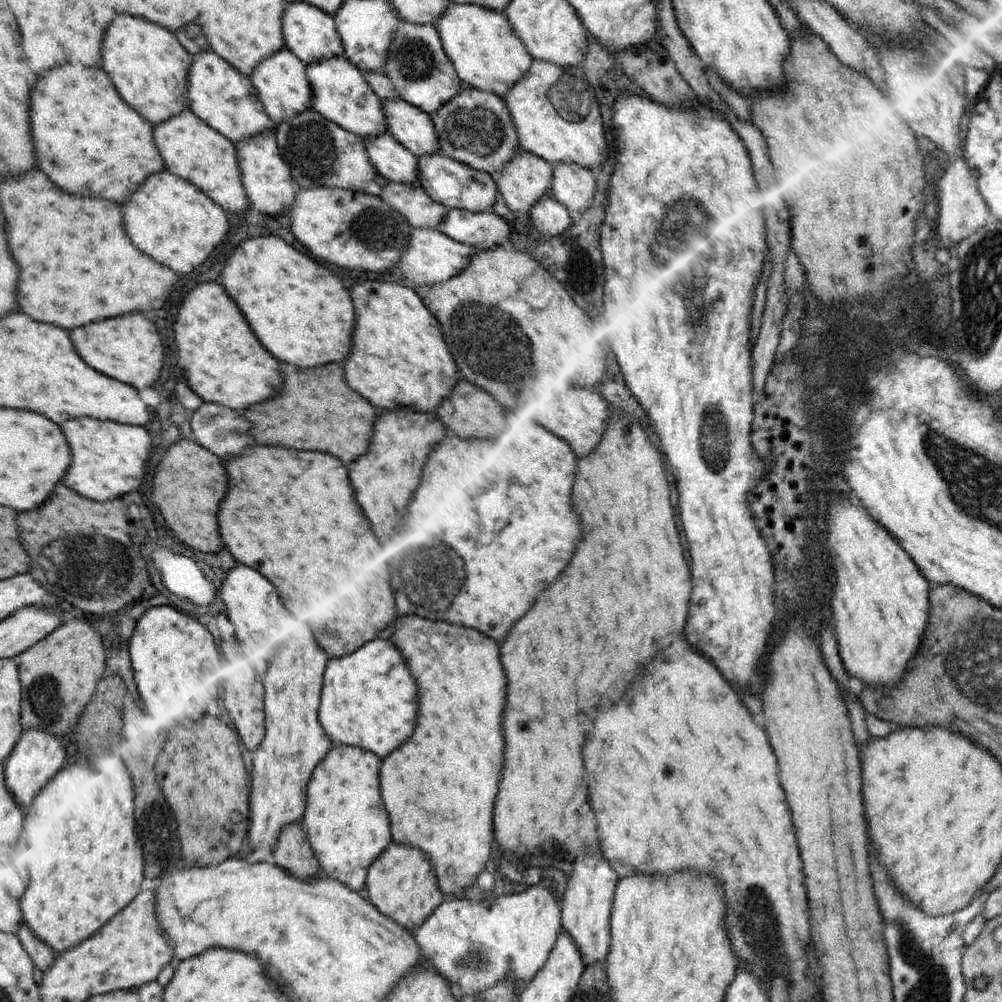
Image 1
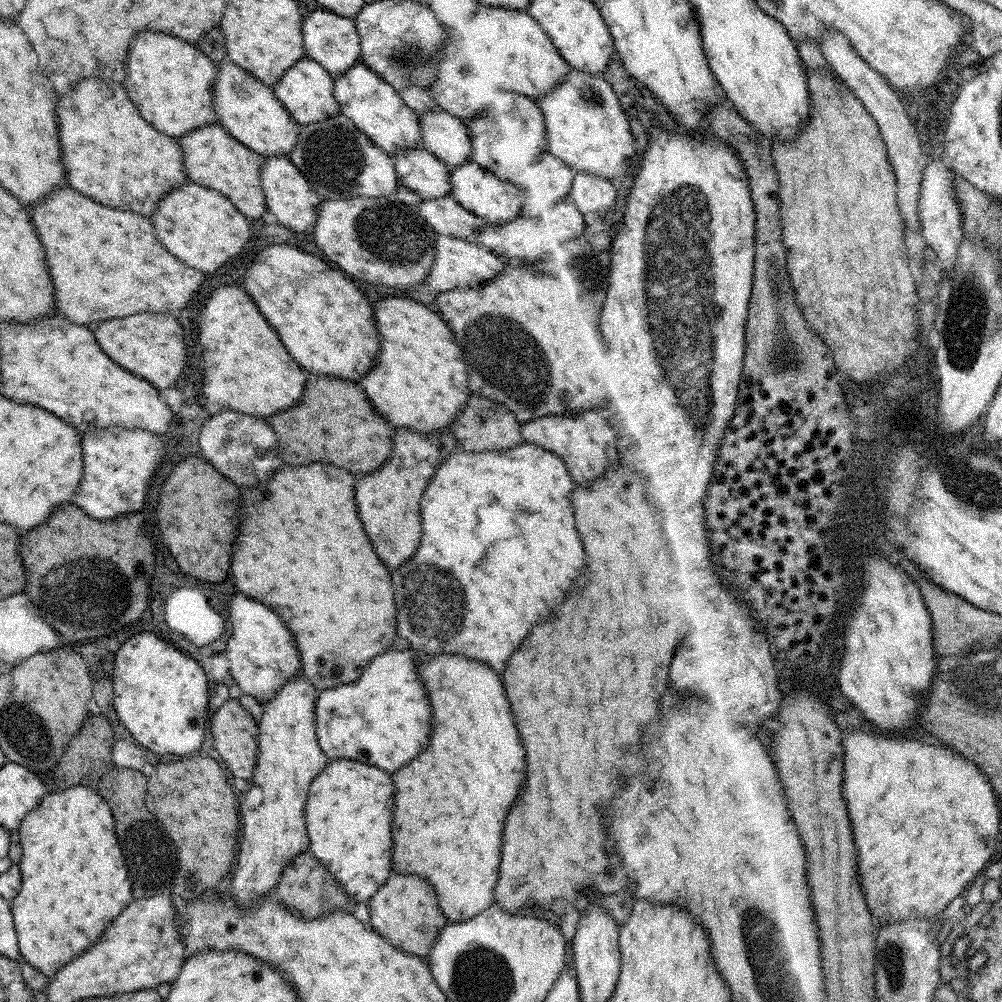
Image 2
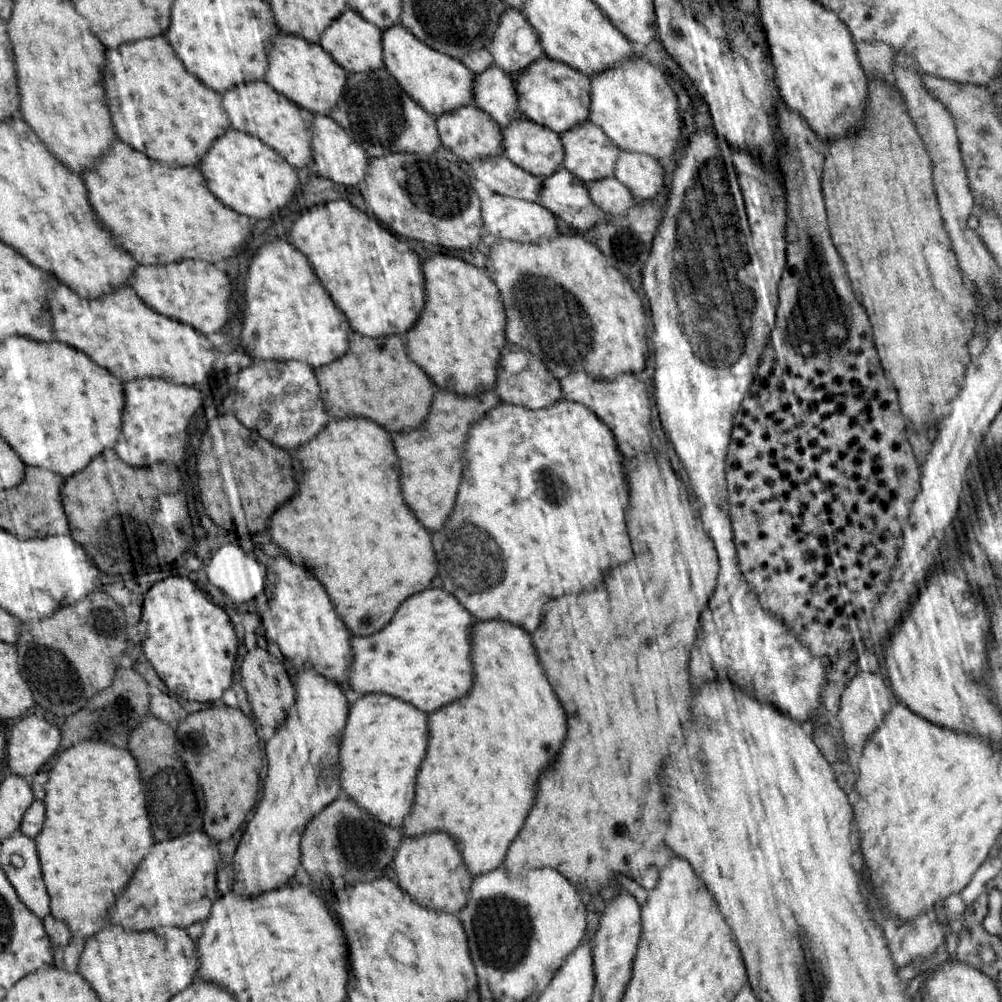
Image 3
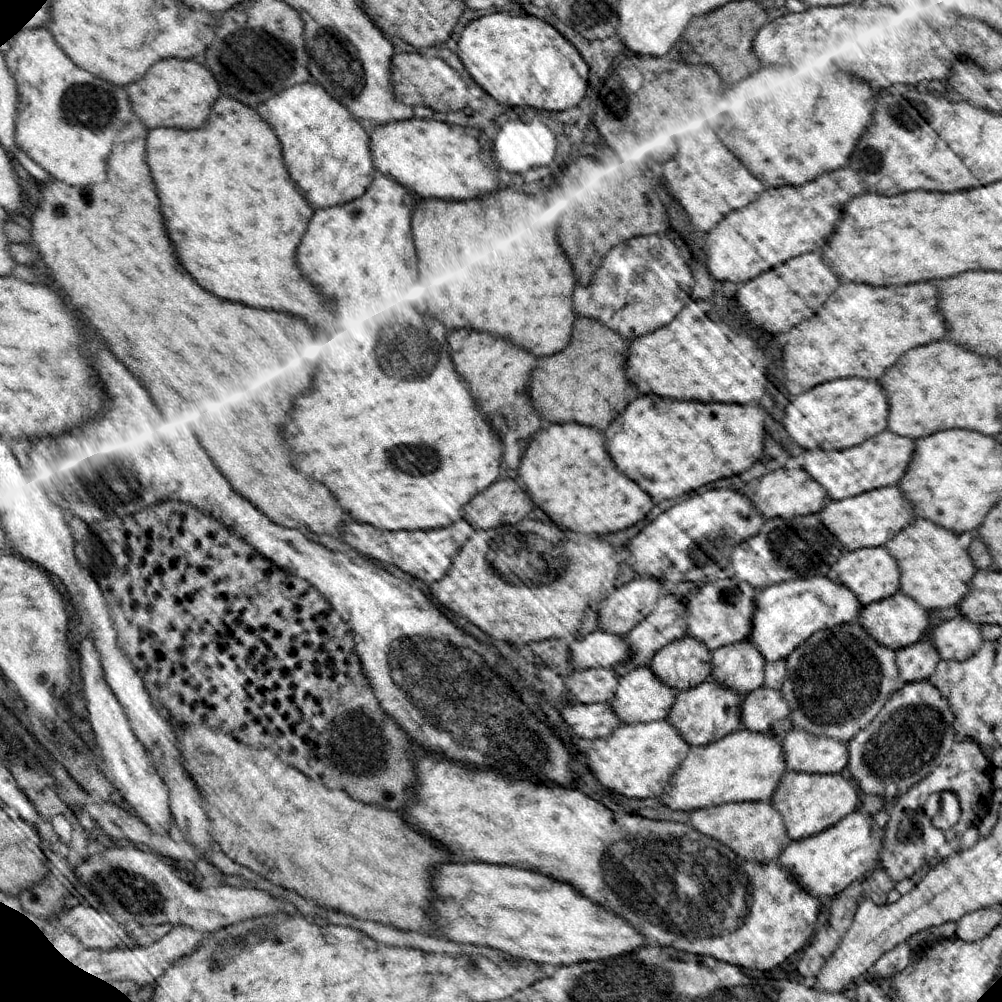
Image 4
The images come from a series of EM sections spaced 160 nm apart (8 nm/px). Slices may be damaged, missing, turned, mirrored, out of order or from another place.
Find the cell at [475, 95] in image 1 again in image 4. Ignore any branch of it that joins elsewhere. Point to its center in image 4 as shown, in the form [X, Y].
[709, 712]

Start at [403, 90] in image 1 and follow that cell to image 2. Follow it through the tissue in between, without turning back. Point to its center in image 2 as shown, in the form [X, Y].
[462, 89]

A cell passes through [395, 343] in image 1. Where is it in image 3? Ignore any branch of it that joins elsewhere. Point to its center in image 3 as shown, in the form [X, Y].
[459, 339]

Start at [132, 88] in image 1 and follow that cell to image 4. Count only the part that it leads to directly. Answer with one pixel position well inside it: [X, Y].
[954, 477]

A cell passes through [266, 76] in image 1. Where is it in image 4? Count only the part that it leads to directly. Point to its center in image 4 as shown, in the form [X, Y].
[870, 575]

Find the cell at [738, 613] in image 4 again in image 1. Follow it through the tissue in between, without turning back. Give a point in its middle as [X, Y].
[398, 165]

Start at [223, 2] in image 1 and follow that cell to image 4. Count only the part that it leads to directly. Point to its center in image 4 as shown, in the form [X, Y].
[932, 568]

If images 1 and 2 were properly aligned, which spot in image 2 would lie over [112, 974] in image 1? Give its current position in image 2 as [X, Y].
[103, 982]

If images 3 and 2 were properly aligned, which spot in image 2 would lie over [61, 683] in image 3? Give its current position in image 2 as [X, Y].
[38, 743]

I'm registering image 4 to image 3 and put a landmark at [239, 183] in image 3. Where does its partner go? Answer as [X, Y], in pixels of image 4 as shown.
[853, 394]

